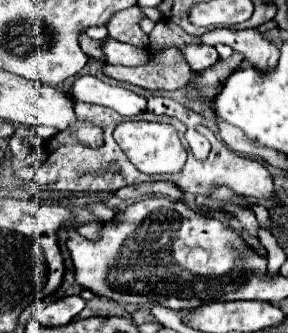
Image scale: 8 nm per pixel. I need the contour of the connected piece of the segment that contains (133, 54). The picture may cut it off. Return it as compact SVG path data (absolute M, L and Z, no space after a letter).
M108 40L104 44L104 52L110 64L122 64L122 66L138 66L150 62L150 54L146 50L140 50L130 44L122 44L116 40Z

